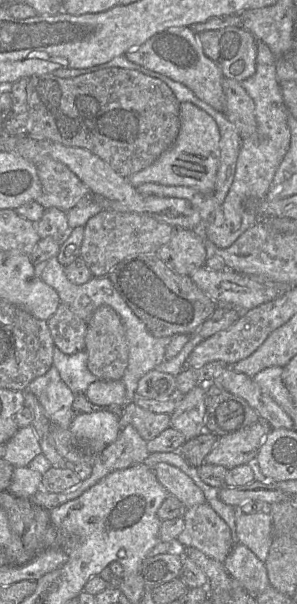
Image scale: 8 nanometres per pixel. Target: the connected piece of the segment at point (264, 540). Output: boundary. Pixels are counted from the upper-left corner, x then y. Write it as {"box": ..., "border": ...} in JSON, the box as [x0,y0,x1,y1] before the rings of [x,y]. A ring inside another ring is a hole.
{"box":[238,512,274,561],"border":[[[269,512],[238,513],[238,542],[247,546],[261,561],[266,561],[274,536],[273,519]]]}

